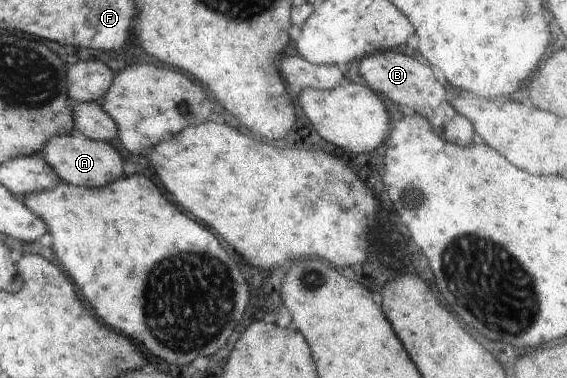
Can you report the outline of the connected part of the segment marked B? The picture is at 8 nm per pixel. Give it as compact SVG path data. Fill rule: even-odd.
M382 51L364 57L359 63L359 73L373 91L387 95L391 101L395 101L398 105L407 105L419 115L431 123L433 131L437 135L441 135L441 139L451 141L451 143L471 143L473 139L473 127L471 123L457 115L457 111L453 111L450 103L445 101L445 89L439 85L439 81L433 77L433 71L429 65L423 65L412 56L397 53L397 51Z

